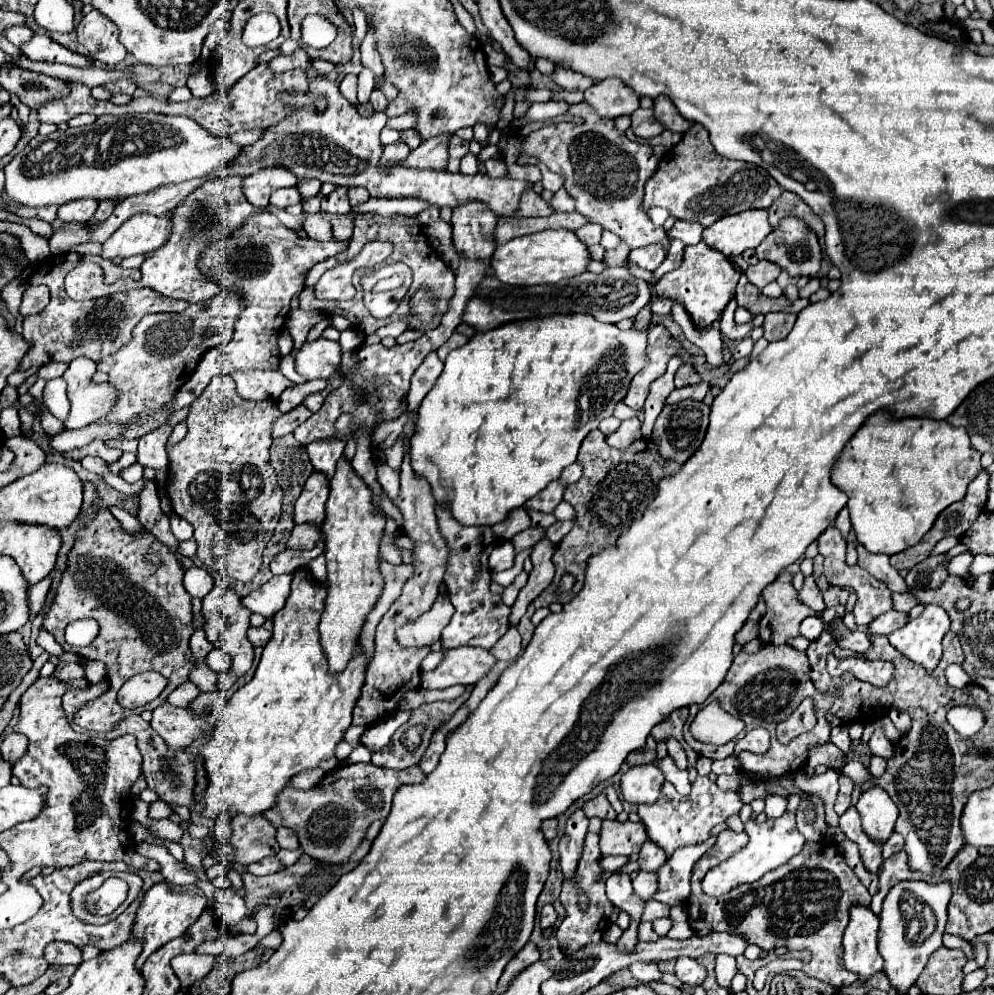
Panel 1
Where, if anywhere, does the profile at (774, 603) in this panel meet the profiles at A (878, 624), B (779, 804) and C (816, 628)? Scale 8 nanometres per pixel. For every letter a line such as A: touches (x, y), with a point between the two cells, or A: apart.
A: apart
B: apart
C: touches (802, 620)

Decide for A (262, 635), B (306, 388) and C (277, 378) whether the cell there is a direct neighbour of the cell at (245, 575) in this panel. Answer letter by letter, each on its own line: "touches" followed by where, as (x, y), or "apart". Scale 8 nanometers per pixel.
A: apart
B: touches (278, 407)
C: touches (246, 398)

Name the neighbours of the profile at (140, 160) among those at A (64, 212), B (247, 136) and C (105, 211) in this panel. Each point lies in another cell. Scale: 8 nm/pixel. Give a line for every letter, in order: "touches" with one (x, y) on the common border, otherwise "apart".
A: touches (78, 199)
B: touches (234, 142)
C: touches (105, 198)

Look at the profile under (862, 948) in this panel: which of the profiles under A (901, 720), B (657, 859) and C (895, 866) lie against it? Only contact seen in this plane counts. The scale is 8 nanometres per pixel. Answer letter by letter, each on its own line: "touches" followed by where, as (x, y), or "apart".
A: apart
B: apart
C: touches (872, 910)

